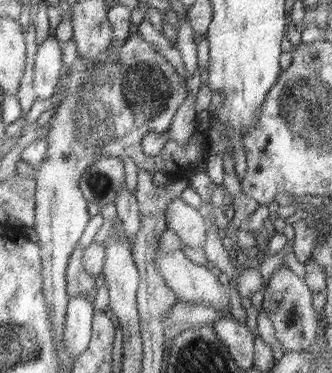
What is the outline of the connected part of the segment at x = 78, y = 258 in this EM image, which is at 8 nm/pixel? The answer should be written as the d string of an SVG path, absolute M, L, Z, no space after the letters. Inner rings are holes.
M77 247L76 251L71 254L66 267L66 290L68 296L78 296L78 294L88 294L92 298L92 302L96 297L96 279L88 270L84 268L83 262L83 249Z

